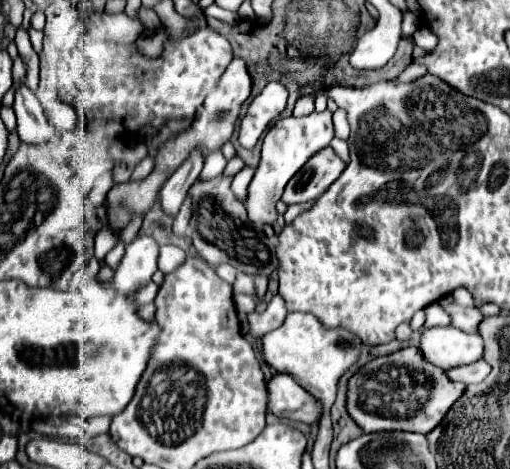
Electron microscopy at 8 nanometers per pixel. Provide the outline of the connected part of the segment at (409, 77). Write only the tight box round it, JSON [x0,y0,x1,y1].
[397,61,427,83]

